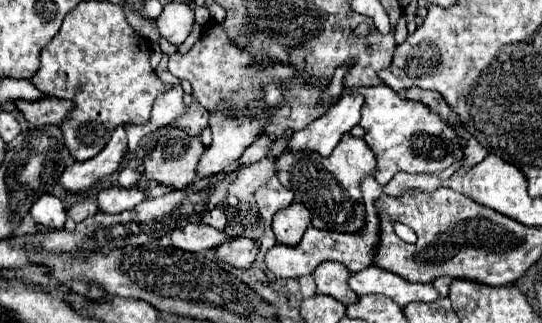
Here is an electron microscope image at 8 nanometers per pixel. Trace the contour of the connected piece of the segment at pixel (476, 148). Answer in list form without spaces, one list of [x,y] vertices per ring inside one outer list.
[[[471,138],[469,144],[467,144],[467,148],[465,148],[465,166],[459,172],[461,174],[467,172],[471,166],[475,166],[477,162],[481,162],[485,156],[487,156],[487,150],[481,144],[477,144],[475,138]]]

